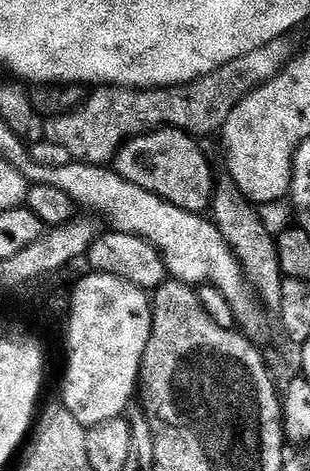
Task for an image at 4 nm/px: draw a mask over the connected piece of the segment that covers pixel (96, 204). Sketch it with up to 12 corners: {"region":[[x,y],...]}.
{"region":[[30,155],[32,185],[107,213],[114,231],[161,253],[177,282],[203,286],[205,244],[227,240],[114,169]]}

